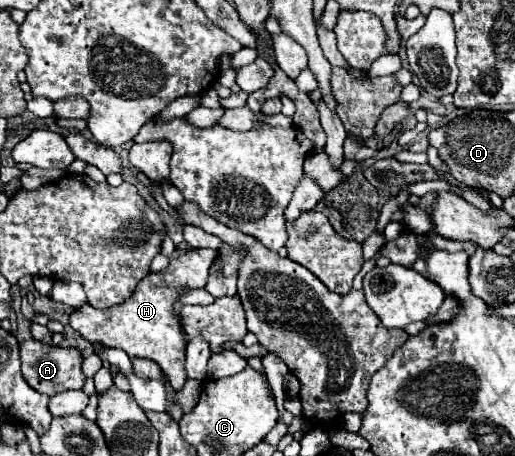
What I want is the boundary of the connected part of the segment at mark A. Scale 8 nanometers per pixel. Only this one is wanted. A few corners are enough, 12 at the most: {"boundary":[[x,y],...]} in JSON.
{"boundary":[[35,339],[21,343],[21,371],[39,393],[85,383],[83,355]]}

